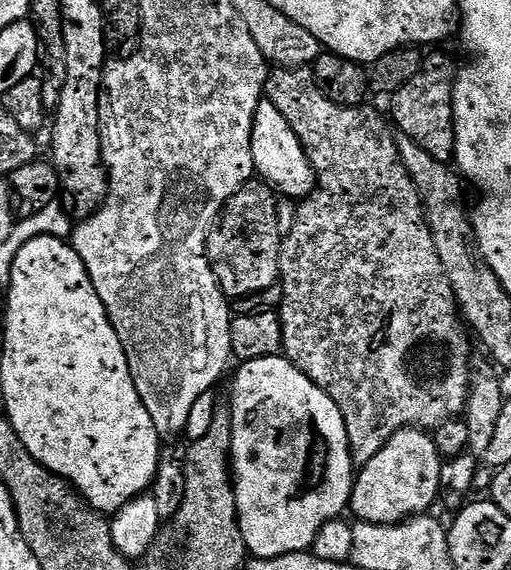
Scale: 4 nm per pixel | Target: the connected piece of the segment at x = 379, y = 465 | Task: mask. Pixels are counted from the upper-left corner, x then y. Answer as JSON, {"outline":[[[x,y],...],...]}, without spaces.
{"outline":[[[403,429],[398,431],[370,459],[370,463],[359,466],[356,482],[352,484],[352,500],[350,513],[356,516],[357,522],[365,521],[371,525],[398,525],[401,521],[409,521],[412,517],[427,514],[432,504],[437,504],[440,495],[440,466],[442,458],[436,446],[435,436],[423,429]]]}

